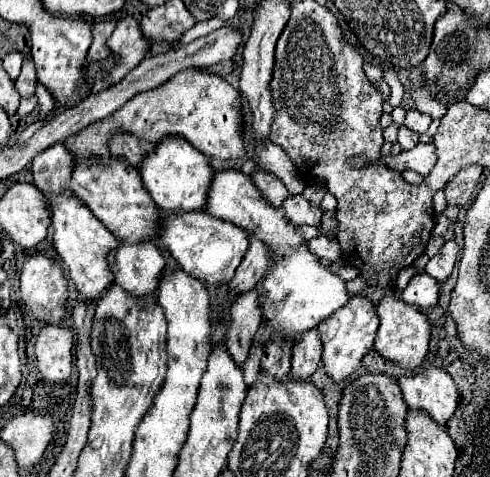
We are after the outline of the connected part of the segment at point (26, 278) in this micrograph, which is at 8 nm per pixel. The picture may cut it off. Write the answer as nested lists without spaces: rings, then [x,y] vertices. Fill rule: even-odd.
[[[33,255],[25,261],[19,281],[25,307],[45,323],[59,325],[67,301],[67,279],[61,265],[45,255]]]

